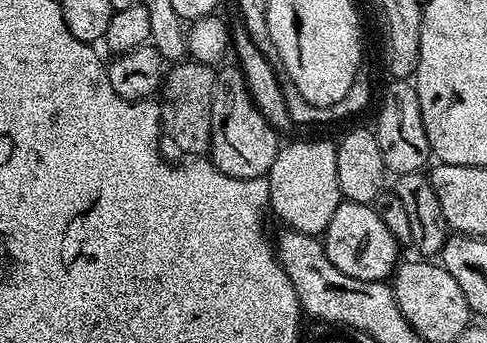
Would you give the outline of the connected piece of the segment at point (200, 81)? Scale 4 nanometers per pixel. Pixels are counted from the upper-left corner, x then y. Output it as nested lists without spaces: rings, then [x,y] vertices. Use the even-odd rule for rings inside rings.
[[[194,60],[180,61],[164,73],[163,84],[157,95],[164,158],[179,160],[182,159],[179,158],[182,154],[203,156],[210,151],[213,92],[216,81],[217,74],[212,67]]]

